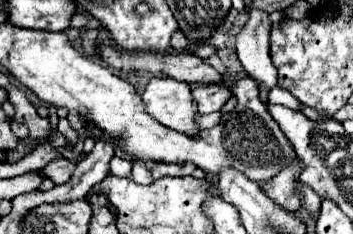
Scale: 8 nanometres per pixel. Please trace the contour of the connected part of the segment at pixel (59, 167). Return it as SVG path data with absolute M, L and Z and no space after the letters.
M59 158L59 160L53 160L53 162L49 162L43 170L41 170L41 174L45 174L47 178L51 178L55 184L65 184L65 182L69 182L71 180L71 176L73 176L73 172L75 172L75 162L71 162L71 160L67 160L67 158Z

